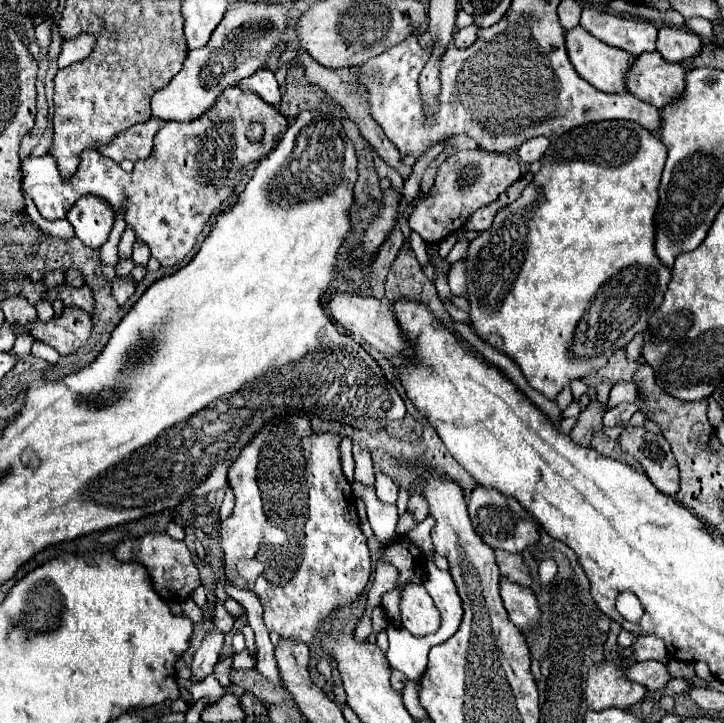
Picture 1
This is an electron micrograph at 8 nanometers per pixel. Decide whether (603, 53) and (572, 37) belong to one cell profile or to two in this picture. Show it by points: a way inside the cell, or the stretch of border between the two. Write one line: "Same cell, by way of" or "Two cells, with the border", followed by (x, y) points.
Same cell, by way of (583, 39)

